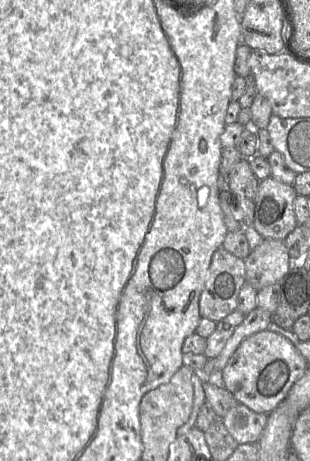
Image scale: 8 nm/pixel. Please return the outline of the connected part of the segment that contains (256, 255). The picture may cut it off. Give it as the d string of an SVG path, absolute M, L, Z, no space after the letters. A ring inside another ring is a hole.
M264 239L244 259L246 282L257 291L279 283L294 262L290 258L284 240Z

